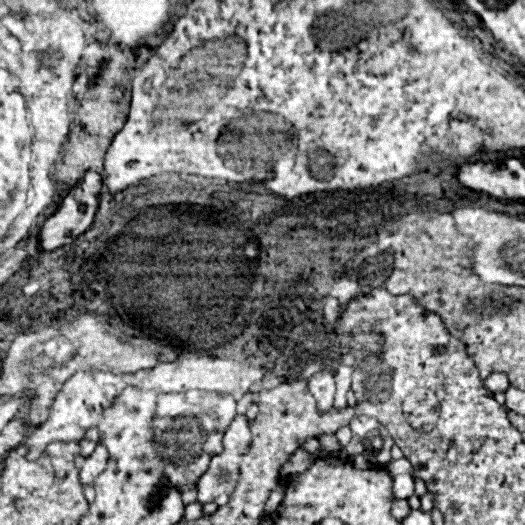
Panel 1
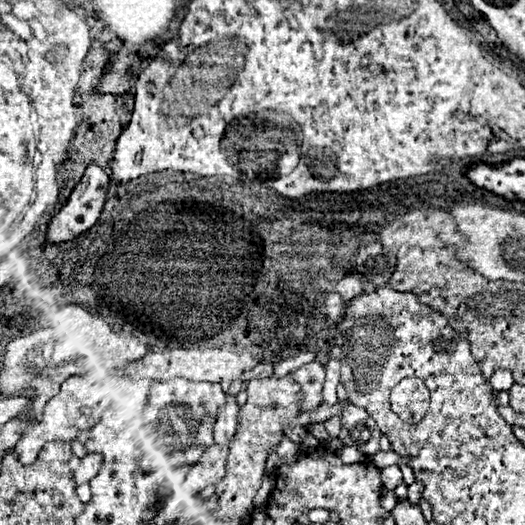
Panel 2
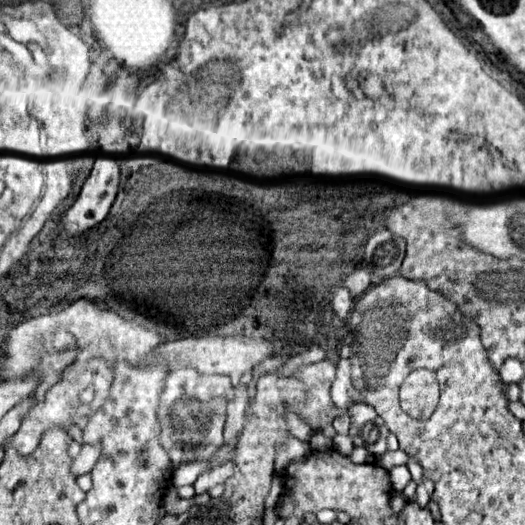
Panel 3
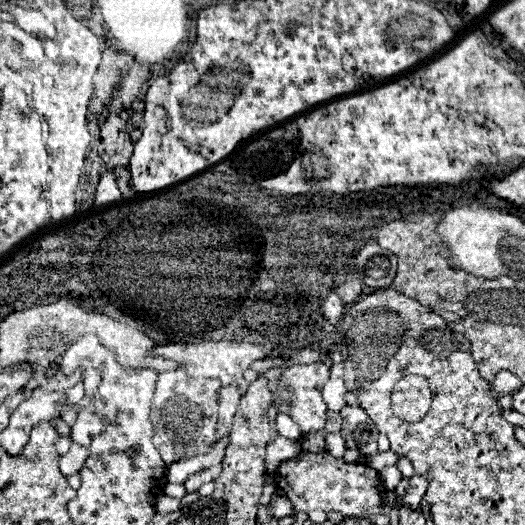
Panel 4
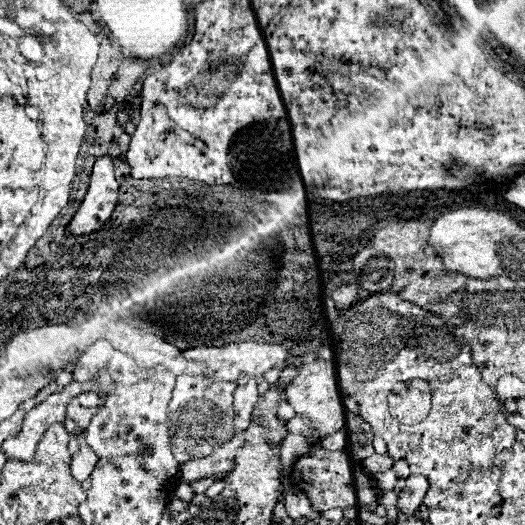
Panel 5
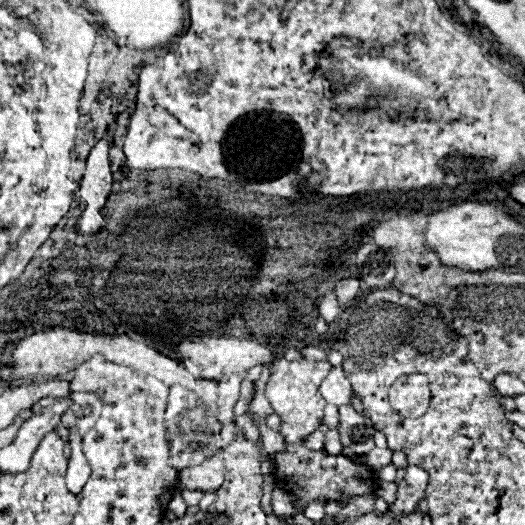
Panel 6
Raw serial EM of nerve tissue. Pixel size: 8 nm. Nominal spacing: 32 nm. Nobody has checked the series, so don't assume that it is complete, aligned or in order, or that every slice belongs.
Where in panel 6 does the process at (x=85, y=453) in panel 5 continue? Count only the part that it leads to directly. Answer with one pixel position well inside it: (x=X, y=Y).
(x=78, y=471)

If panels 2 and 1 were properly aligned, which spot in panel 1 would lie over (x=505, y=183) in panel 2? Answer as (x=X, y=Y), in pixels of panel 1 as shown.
(x=501, y=186)

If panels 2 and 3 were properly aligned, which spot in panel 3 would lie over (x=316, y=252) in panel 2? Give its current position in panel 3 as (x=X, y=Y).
(x=326, y=244)

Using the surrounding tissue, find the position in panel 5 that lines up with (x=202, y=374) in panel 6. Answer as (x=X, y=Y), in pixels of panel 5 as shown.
(x=220, y=376)

